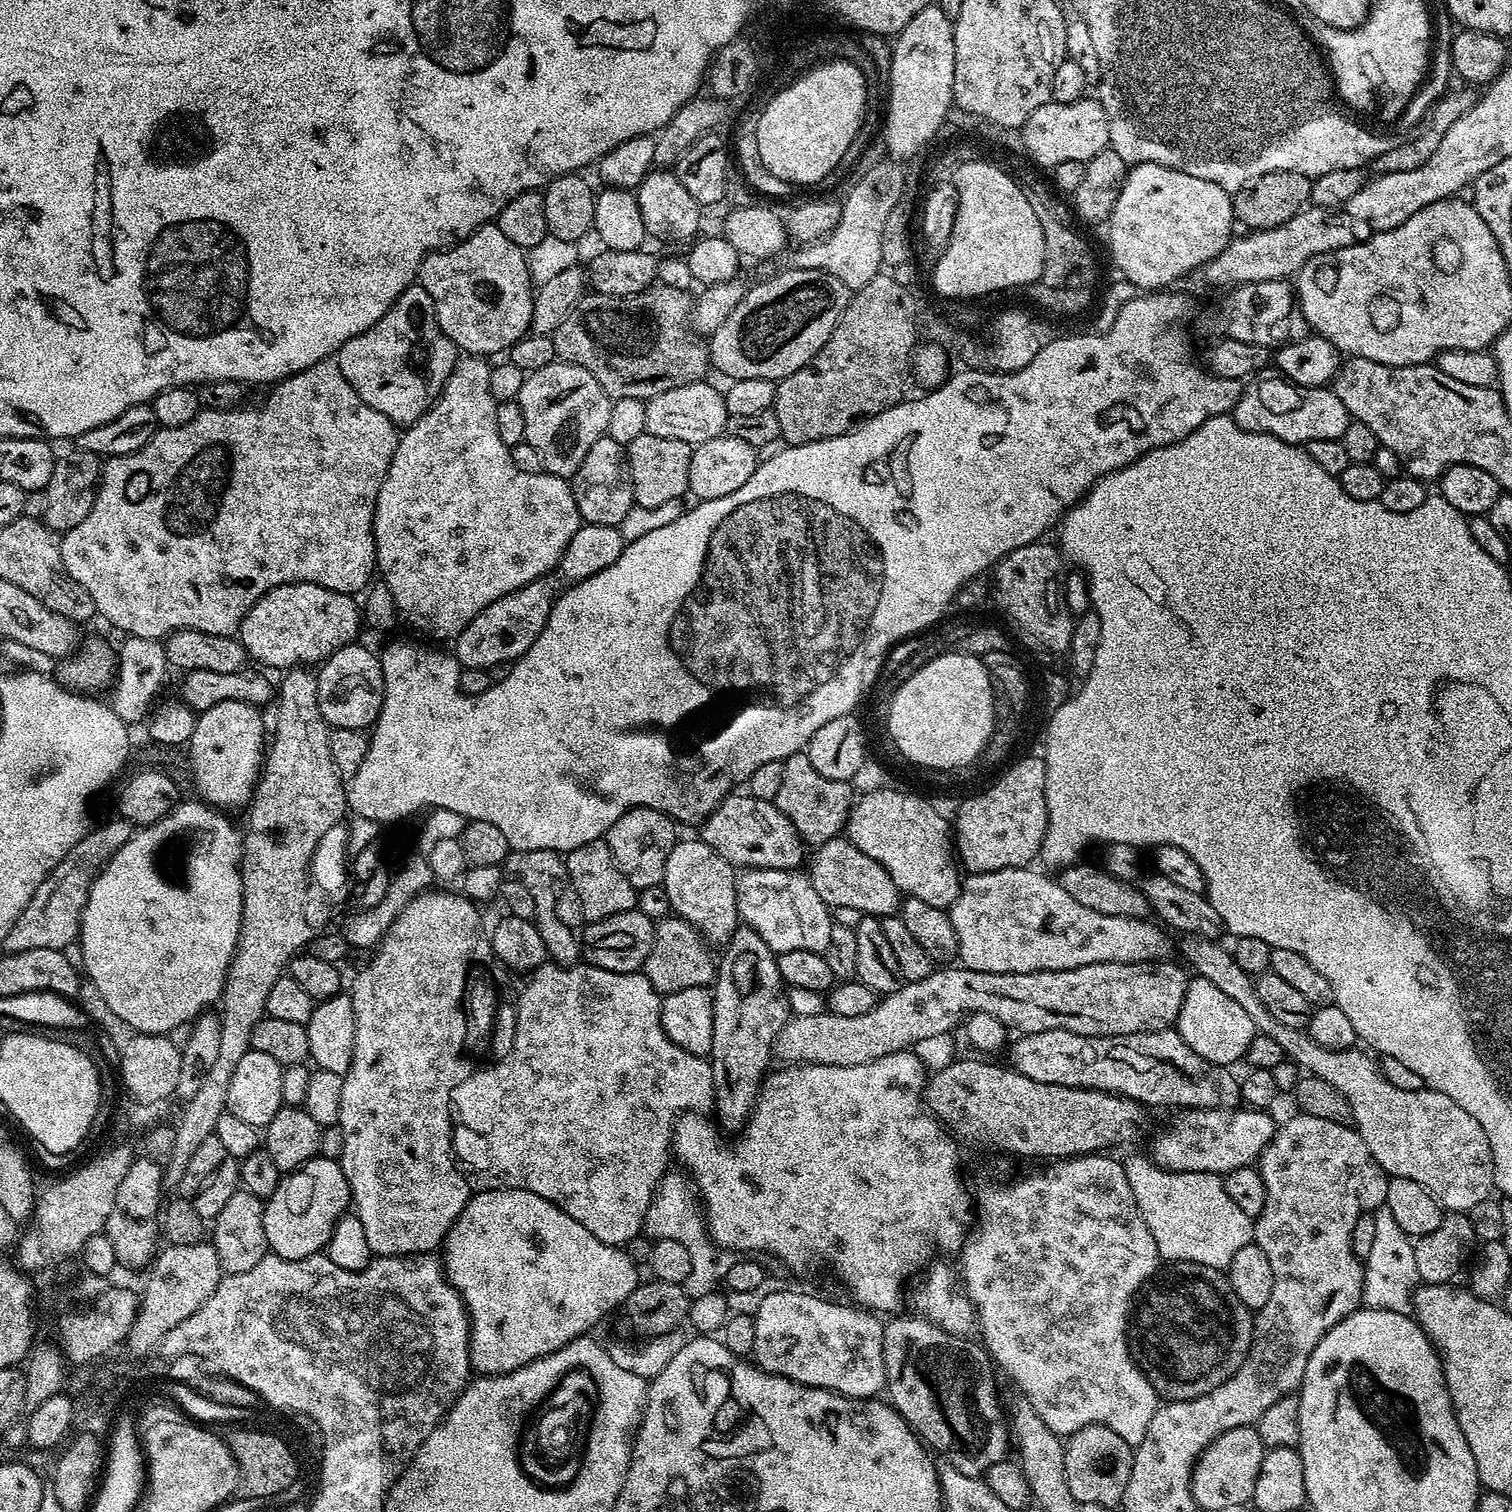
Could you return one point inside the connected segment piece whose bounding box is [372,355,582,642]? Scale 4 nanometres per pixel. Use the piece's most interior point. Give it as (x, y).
(457, 526)

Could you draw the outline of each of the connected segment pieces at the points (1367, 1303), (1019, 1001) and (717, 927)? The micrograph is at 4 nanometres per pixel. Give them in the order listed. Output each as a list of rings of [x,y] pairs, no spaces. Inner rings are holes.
[[[1386,1206],[1375,1209],[1374,1243],[1370,1254],[1363,1261],[1364,1285],[1360,1295],[1363,1307],[1374,1310],[1390,1310],[1403,1316],[1412,1312],[1412,1293],[1418,1277],[1414,1266],[1413,1241],[1404,1233],[1402,1226],[1394,1222],[1394,1214]]]
[[[1171,959],[1151,960],[1148,964],[1123,964],[1122,962],[1098,962],[1057,972],[983,972],[963,966],[940,966],[926,978],[913,984],[905,983],[896,992],[889,992],[877,999],[874,1010],[858,1014],[855,1018],[842,1018],[832,1011],[802,1017],[793,1015],[778,1030],[774,1043],[774,1056],[785,1065],[825,1064],[826,1066],[862,1066],[886,1054],[911,1049],[922,1038],[934,1034],[946,1034],[959,1029],[966,1017],[974,1012],[990,1014],[998,1018],[1005,1028],[1017,1033],[1042,1030],[1070,1030],[1083,1036],[1121,1036],[1139,1032],[1159,1032],[1175,1025],[1184,994],[1188,989],[1189,973],[1183,967],[1172,964]]]
[[[696,838],[696,840],[677,839],[666,858],[663,885],[666,894],[670,894],[672,912],[680,919],[685,920],[686,923],[691,924],[709,945],[723,946],[727,944],[732,936],[732,931],[738,927],[738,917],[736,915],[737,875],[737,869],[728,864],[726,858],[718,855],[713,848],[706,846],[703,839],[700,838]]]

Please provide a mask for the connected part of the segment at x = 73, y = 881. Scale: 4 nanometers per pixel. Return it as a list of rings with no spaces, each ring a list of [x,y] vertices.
[[[115,817],[98,828],[89,829],[51,871],[34,892],[33,898],[27,903],[26,909],[18,916],[18,921],[11,927],[10,933],[2,941],[7,952],[21,952],[32,949],[58,949],[73,943],[80,932],[81,918],[84,916],[86,902],[93,882],[100,875],[101,869],[108,864],[110,858],[118,852],[131,837],[134,826],[124,817]]]

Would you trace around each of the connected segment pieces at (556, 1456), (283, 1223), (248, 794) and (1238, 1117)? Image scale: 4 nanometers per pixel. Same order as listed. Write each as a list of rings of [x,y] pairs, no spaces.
[[[572,1364],[572,1368],[564,1368],[564,1377],[557,1378],[552,1388],[540,1396],[540,1400],[532,1400],[532,1408],[520,1416],[520,1428],[516,1428],[516,1444],[512,1444],[512,1460],[516,1460],[516,1472],[520,1472],[524,1480],[535,1480],[541,1486],[560,1489],[575,1478],[578,1458],[584,1455],[589,1425],[572,1416],[565,1428],[548,1432],[548,1408],[560,1408],[567,1400],[574,1399],[576,1392],[584,1391],[589,1394],[596,1391],[596,1384],[588,1372],[588,1364]]]
[[[318,1154],[295,1172],[281,1175],[280,1184],[264,1206],[264,1229],[271,1255],[301,1260],[323,1253],[336,1223],[349,1211],[351,1198],[339,1160]]]
[[[218,702],[196,717],[194,734],[186,741],[188,760],[199,799],[217,809],[243,809],[252,799],[252,791],[262,771],[266,755],[266,732],[261,709],[246,702]]]
[[[1237,1106],[1234,1108],[1186,1108],[1175,1113],[1176,1116],[1172,1120],[1172,1125],[1169,1128],[1164,1128],[1152,1140],[1152,1152],[1150,1158],[1157,1164],[1159,1168],[1164,1168],[1167,1172],[1214,1172],[1217,1174],[1227,1174],[1238,1168],[1246,1168],[1255,1165],[1259,1161],[1260,1156],[1264,1153],[1264,1147],[1272,1140],[1272,1135],[1275,1134],[1278,1124],[1277,1121],[1272,1121],[1268,1117],[1269,1113],[1264,1110],[1257,1110],[1247,1106]]]

